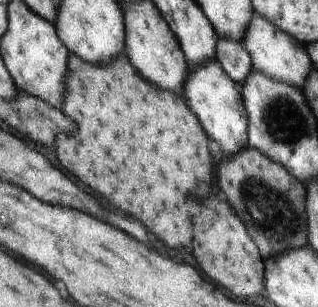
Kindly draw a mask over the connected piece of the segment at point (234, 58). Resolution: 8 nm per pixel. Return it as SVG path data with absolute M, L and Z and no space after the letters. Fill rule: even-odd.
M218 36L215 58L238 86L246 80L253 67L252 57L245 44L231 38Z

